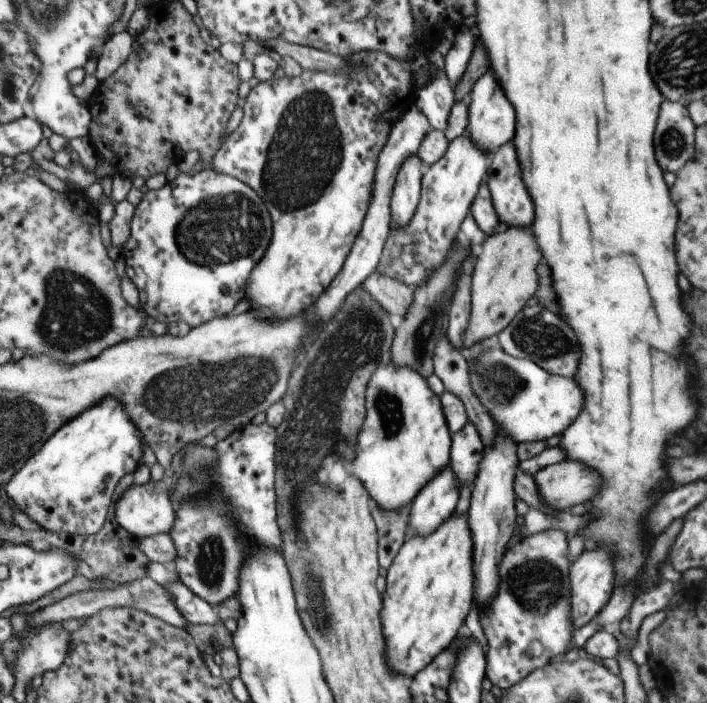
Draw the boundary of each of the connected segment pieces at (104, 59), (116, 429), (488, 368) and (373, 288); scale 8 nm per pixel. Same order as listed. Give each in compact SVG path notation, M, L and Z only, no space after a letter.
M127 30L114 33L107 39L98 55L98 66L95 72L98 81L105 81L128 60L132 52L132 39Z
M112 396L104 398L100 404L88 408L80 416L68 420L52 434L51 439L14 476L6 485L6 495L31 520L38 522L41 529L50 532L68 532L72 536L90 536L104 526L108 518L108 506L112 504L114 488L122 476L134 472L142 465L144 450L142 434L131 417L124 410L124 404Z
M495 342L490 344L489 350L478 356L476 364L469 366L469 375L472 392L488 410L495 424L500 424L506 436L516 442L516 446L522 442L546 441L553 436L560 436L578 418L584 406L584 392L574 379L550 374L532 360L514 358L506 354Z
M374 271L364 282L361 282L362 288L382 306L386 308L389 314L406 316L412 300L414 300L413 286L408 286L398 279L388 278L384 274L378 274Z

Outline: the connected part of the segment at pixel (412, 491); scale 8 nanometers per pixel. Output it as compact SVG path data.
M380 363L366 386L366 420L358 434L356 458L344 462L346 472L362 480L370 499L380 504L382 510L409 508L418 492L450 464L451 433L446 424L440 397L428 386L427 380L408 366Z

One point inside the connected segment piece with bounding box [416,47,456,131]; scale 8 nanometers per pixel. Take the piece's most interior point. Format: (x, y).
(435, 100)

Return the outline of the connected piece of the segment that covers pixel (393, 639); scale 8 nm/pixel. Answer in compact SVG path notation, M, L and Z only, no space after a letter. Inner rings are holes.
M454 514L444 520L436 532L430 536L407 537L398 556L387 568L387 585L382 608L382 632L386 638L384 658L388 664L396 668L396 672L408 674L414 678L420 670L424 670L442 652L448 649L461 632L464 631L464 621L470 612L474 599L474 562L472 562L472 534L466 526L466 516Z

